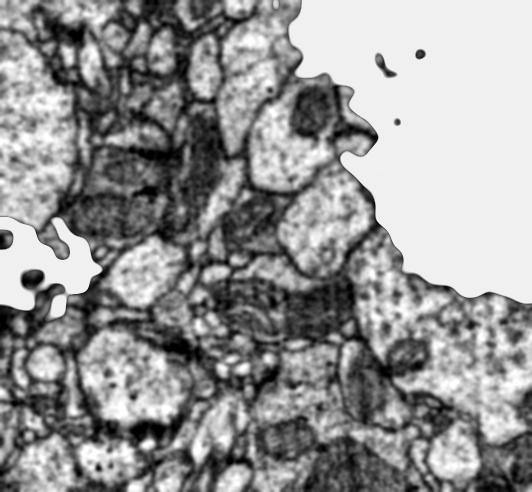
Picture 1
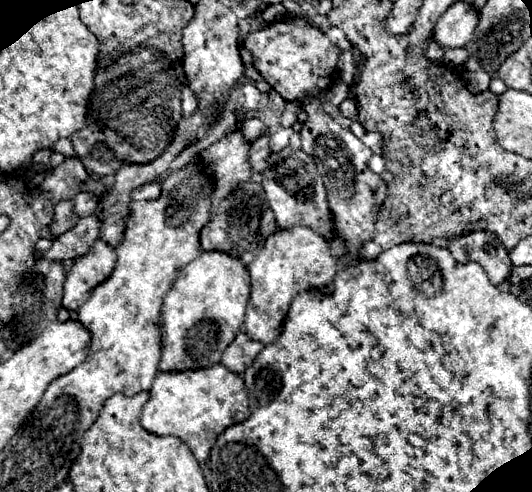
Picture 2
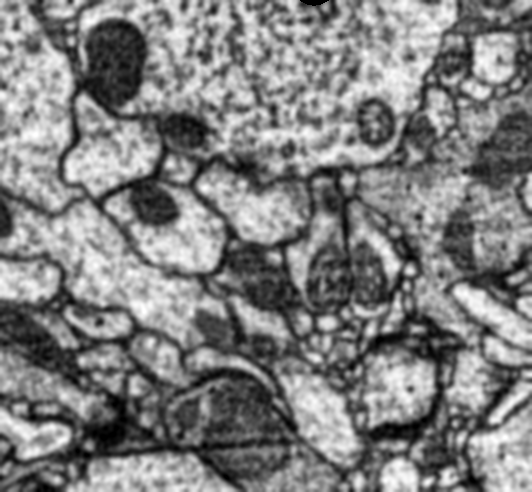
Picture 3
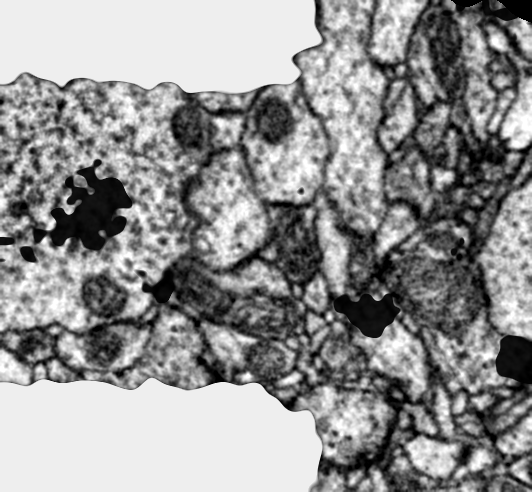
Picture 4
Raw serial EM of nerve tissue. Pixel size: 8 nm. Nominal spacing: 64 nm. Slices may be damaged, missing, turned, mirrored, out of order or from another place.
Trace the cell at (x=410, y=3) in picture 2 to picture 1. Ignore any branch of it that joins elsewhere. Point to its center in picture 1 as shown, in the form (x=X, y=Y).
(x=168, y=475)

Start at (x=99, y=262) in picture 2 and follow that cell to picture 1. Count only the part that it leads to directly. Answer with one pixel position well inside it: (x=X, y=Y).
(x=204, y=76)

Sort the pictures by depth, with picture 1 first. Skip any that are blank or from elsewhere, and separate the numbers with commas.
1, 4, 3, 2

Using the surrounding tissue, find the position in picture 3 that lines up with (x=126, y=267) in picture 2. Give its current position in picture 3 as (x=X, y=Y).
(x=139, y=310)

